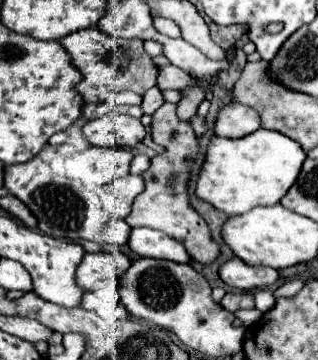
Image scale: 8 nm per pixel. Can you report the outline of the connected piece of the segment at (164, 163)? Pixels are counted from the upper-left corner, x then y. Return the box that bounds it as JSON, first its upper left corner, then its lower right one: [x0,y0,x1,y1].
[125,104,221,264]

